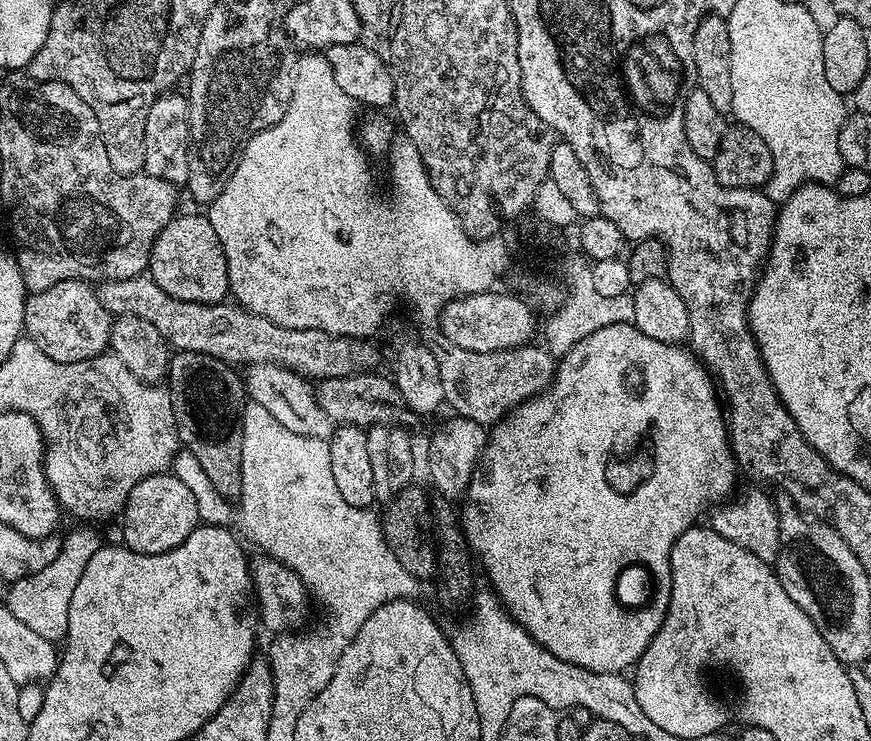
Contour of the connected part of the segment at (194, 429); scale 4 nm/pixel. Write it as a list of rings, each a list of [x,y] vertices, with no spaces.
[[[176,350],[168,361],[166,377],[180,444],[198,458],[206,478],[225,494],[231,493],[231,488],[239,489],[242,470],[246,384],[241,373],[239,376],[236,372],[233,365],[210,358],[210,354]]]

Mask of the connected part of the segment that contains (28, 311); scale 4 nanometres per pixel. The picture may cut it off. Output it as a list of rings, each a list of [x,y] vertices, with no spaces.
[[[67,280],[66,282],[58,282],[54,286],[50,286],[50,290],[42,290],[41,292],[31,293],[24,301],[24,332],[27,339],[32,340],[38,346],[38,350],[42,350],[42,354],[46,354],[54,362],[62,362],[69,364],[70,362],[82,362],[89,360],[95,356],[105,355],[106,349],[109,347],[112,339],[112,321],[114,319],[113,313],[106,310],[106,306],[100,301],[100,293],[91,283],[83,280]]]

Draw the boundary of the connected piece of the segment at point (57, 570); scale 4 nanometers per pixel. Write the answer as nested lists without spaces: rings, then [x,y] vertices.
[[[65,540],[59,541],[58,556],[50,566],[39,570],[36,574],[30,574],[21,580],[14,581],[8,588],[8,600],[6,606],[23,622],[34,634],[53,642],[63,641],[68,634],[68,611],[70,610],[70,598],[74,598],[74,589],[78,586],[78,578],[82,578],[82,570],[86,570],[86,561],[78,558],[86,558],[90,548],[82,548],[82,556],[78,548],[68,548]]]

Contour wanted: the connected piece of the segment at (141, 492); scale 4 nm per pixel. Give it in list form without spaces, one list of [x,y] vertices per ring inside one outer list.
[[[163,472],[138,482],[128,495],[120,518],[123,545],[134,553],[162,554],[184,544],[200,524],[197,498],[175,473]]]

